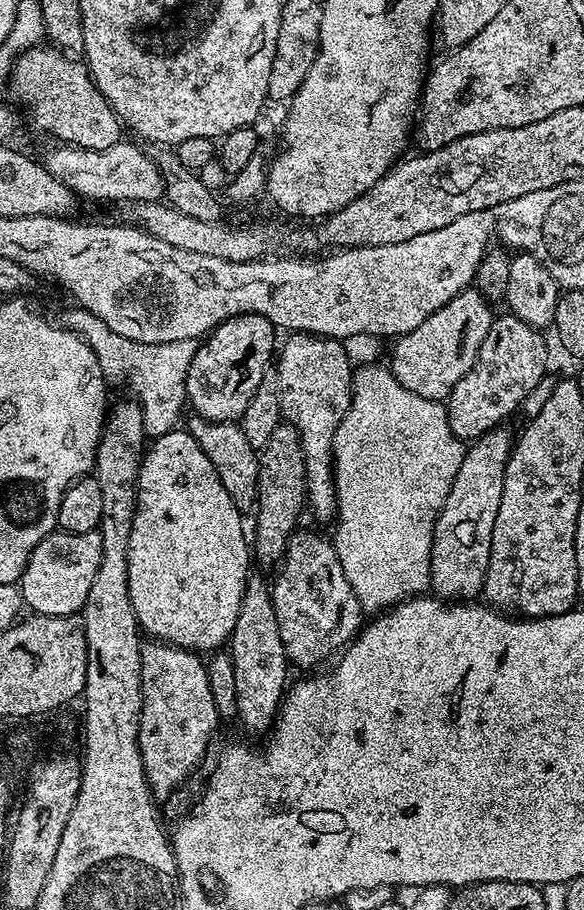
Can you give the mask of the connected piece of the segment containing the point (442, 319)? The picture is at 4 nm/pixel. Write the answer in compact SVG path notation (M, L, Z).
M469 290L460 292L442 310L434 310L422 326L414 326L404 336L395 341L392 348L390 367L394 378L406 390L418 394L418 398L430 398L441 402L447 401L448 395L466 378L470 366L478 358L478 350L482 350L482 342L486 342L486 334L494 319L493 305L485 300L481 292Z

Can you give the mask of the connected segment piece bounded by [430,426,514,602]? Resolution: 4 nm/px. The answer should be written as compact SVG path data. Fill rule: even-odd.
M504 426L491 428L467 445L462 466L458 466L458 474L454 474L454 486L450 486L444 509L434 522L430 588L445 602L472 602L484 591L484 571L490 562L490 538L494 530L494 518L498 518L498 506L502 502L504 466L508 463L514 443L513 433L508 433L506 429Z

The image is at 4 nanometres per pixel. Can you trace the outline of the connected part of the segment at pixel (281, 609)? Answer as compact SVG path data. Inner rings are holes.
M297 530L288 539L284 558L275 573L276 581L271 581L274 614L278 618L278 630L282 634L284 649L289 661L304 670L312 670L315 664L328 660L332 655L348 647L362 631L362 609L350 582L346 582L346 574L342 574L342 562L338 562L336 545L331 539L323 540L316 532Z

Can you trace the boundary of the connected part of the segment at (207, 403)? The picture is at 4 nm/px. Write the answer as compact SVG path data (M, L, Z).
M248 312L244 316L232 316L228 320L223 320L218 327L212 329L197 343L194 362L190 362L190 370L186 378L186 390L188 391L187 403L197 412L195 415L199 419L223 424L239 421L246 406L250 406L250 398L254 398L258 386L269 375L270 365L278 348L276 336L278 336L278 329L265 316Z

